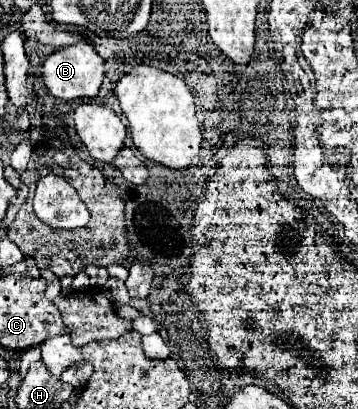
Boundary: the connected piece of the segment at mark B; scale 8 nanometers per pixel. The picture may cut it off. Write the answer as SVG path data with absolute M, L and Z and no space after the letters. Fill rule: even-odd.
M82 39L74 45L54 51L42 65L42 79L48 91L62 101L92 99L98 95L100 83L104 79L104 59L96 53L96 49L86 39Z

